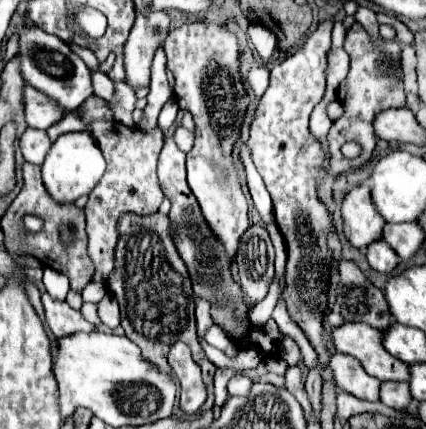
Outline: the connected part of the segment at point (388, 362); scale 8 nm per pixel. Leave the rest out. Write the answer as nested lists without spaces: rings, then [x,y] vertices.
[[[348,322],[340,328],[334,328],[332,334],[332,350],[344,352],[358,358],[364,370],[378,380],[392,382],[408,382],[410,368],[402,360],[388,354],[382,346],[382,330],[376,330],[366,324]]]

